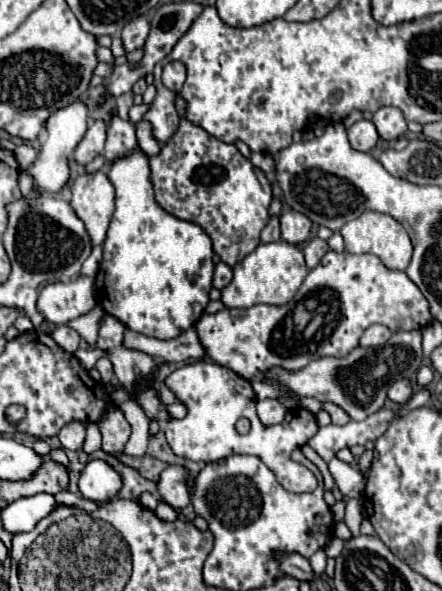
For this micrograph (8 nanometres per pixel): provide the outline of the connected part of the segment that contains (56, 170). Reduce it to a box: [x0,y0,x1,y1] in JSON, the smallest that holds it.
[24,101,88,195]

